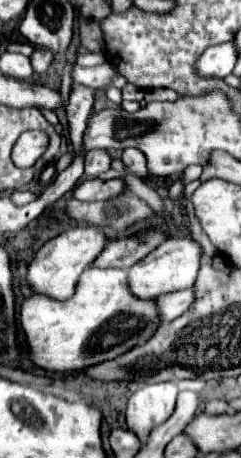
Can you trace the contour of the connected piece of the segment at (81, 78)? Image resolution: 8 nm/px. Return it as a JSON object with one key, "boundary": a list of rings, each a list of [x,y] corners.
{"boundary":[[[106,62],[102,66],[94,66],[94,68],[82,68],[78,64],[72,66],[72,82],[76,84],[82,84],[82,86],[88,86],[88,88],[94,88],[94,90],[100,90],[104,86],[108,86],[114,78],[114,68]]]}

